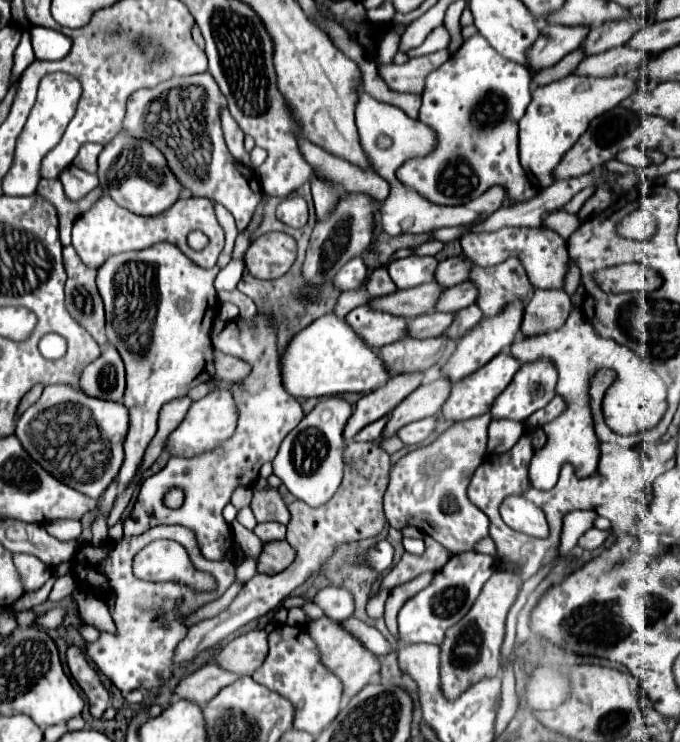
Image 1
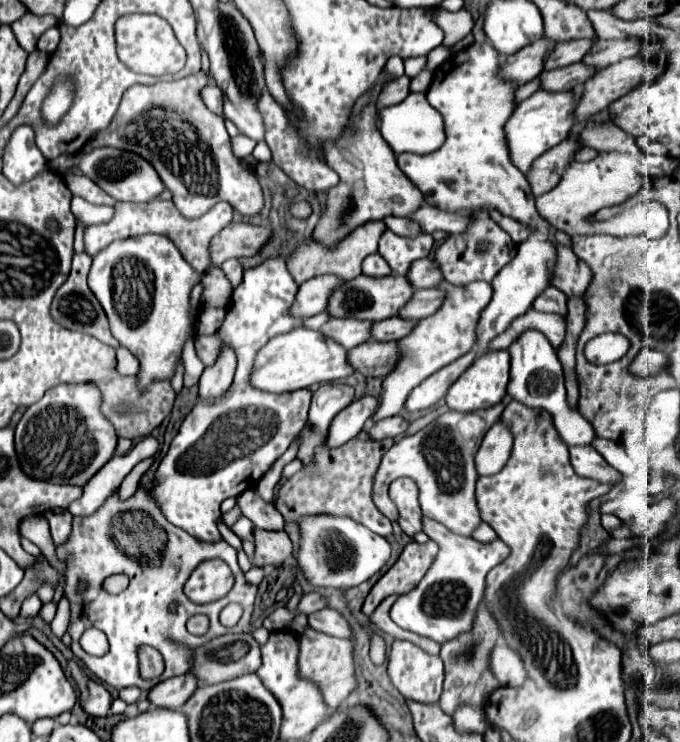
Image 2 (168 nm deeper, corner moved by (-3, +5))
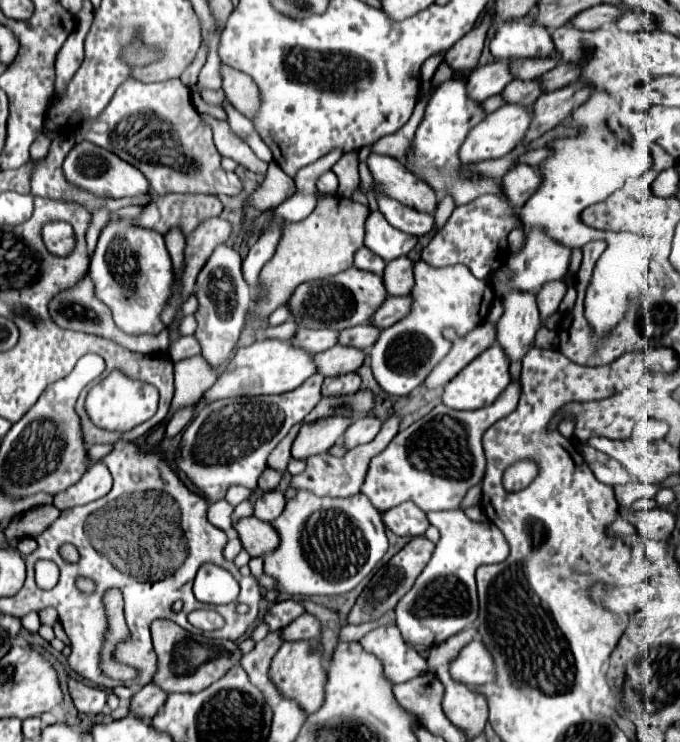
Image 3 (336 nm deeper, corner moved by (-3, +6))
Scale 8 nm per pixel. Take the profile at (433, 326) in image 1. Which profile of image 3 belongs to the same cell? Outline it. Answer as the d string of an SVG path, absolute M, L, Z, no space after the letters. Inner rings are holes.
M365 323L365 325L351 327L351 329L343 329L341 337L339 337L339 343L369 351L375 345L375 341L379 339L379 333L381 333L379 327L375 327L373 323Z

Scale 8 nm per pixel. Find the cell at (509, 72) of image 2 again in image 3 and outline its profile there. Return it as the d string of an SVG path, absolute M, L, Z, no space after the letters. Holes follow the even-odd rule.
M497 59L471 71L467 89L473 99L485 101L491 95L499 95L513 79L515 77L511 73L511 59Z

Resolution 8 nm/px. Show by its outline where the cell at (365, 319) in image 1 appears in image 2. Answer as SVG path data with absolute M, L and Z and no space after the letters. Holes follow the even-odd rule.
M331 318L321 326L323 336L335 340L337 344L343 344L343 348L355 348L369 340L371 322L355 320L355 318Z

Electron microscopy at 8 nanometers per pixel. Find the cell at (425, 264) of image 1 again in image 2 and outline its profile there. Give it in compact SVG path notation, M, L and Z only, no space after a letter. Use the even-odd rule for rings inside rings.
M387 230L383 232L383 238L379 238L377 252L387 260L387 264L395 274L405 276L413 260L429 256L431 246L433 246L433 236L429 234L405 238Z

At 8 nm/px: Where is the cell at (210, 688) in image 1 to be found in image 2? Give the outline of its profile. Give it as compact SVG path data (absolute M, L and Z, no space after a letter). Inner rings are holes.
M183 674L183 676L167 678L167 680L161 680L159 684L155 684L149 690L147 700L151 702L151 706L177 710L189 700L189 696L191 696L191 692L195 692L195 688L197 688L195 676Z

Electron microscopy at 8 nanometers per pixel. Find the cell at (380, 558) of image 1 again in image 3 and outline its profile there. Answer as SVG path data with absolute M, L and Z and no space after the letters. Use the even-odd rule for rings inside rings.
M301 491L291 501L287 501L285 511L279 515L279 519L275 519L275 525L273 527L277 529L277 533L281 537L281 543L279 543L279 547L271 555L265 555L263 557L263 561L265 561L265 573L277 579L277 591L279 593L289 593L289 595L305 595L305 597L311 597L311 595L343 595L343 593L349 593L351 589L355 589L375 569L375 565L383 559L383 555L387 553L387 547L389 547L387 535L385 535L385 525L381 521L381 515L379 515L379 511L375 511L375 507L371 507L369 499L363 493L355 495L355 499L331 499L331 497L311 495L309 491Z

